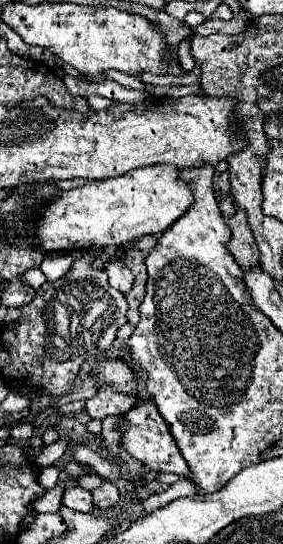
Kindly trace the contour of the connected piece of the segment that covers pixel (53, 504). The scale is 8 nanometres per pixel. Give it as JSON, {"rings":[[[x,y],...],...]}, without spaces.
{"rings":[[[61,471],[56,486],[52,490],[44,492],[44,496],[34,502],[34,510],[36,512],[58,512],[60,502],[62,502],[62,494],[64,494],[63,483],[66,480],[71,480],[71,477]]]}

